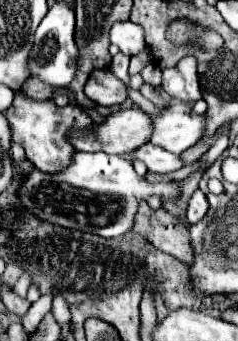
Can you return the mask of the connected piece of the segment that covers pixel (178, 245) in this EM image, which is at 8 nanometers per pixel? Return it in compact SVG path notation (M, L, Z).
M141 201L131 233L145 237L163 253L169 253L171 257L177 257L179 261L189 265L193 261L193 251L189 245L187 229L189 223L171 217L163 209L151 211L151 207Z

